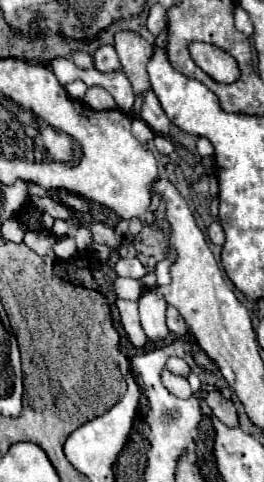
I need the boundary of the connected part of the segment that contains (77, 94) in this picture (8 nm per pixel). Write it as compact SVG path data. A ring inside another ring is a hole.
M73 80L73 82L69 82L69 84L65 86L65 90L67 90L69 96L73 96L75 100L83 100L83 96L85 96L85 92L87 92L87 86L85 86L83 80Z

